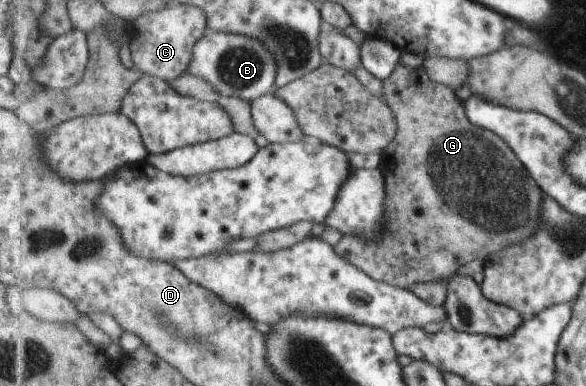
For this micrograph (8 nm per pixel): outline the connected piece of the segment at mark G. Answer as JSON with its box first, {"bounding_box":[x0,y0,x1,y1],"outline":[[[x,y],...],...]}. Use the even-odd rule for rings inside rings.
{"bounding_box":[334,64,543,290],"outline":[[[401,64],[383,83],[386,102],[399,121],[395,140],[386,149],[380,166],[386,181],[387,198],[383,215],[389,215],[389,231],[385,229],[379,241],[377,237],[367,239],[343,235],[334,244],[339,257],[345,257],[377,281],[409,290],[415,283],[437,279],[437,259],[441,265],[447,265],[449,261],[451,269],[453,259],[459,263],[475,259],[484,263],[503,250],[521,247],[521,243],[539,231],[539,225],[543,223],[543,189],[514,149],[501,137],[469,121],[464,104],[459,103],[459,97],[451,87],[435,83],[424,67],[411,69]]]}

